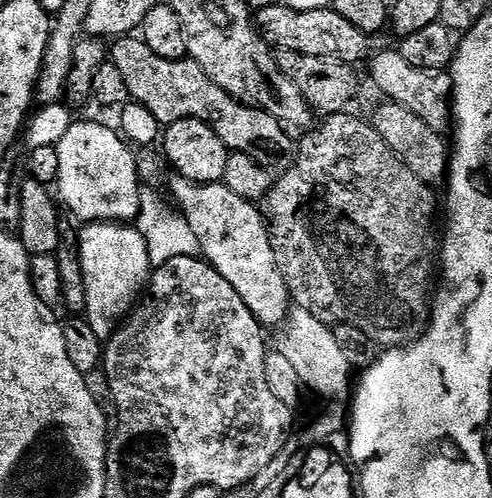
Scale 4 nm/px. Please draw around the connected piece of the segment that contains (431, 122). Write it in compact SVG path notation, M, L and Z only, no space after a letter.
M391 49L370 58L371 79L374 85L390 102L399 103L409 109L415 116L421 117L425 125L434 132L444 134L451 125L451 105L449 98L454 90L454 83L448 70L417 69L409 61L405 61L398 50Z

